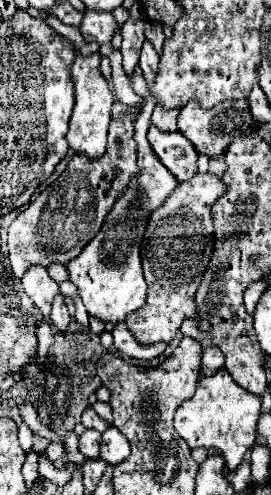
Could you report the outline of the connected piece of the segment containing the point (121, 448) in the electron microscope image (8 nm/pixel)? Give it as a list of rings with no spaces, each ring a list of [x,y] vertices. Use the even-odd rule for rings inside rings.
[[[109,427],[101,437],[101,459],[105,459],[111,465],[117,465],[125,457],[129,457],[129,453],[131,453],[131,447],[127,437],[119,429]]]

